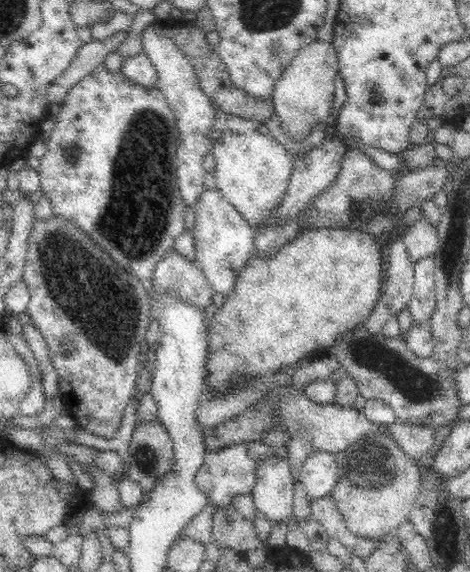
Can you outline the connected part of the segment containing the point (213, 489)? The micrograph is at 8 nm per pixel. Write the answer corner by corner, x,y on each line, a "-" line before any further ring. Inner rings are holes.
255,440
236,442
207,452
203,466
199,468
199,472
195,476
199,490
205,495
206,506
212,508
213,511
221,510
221,508
230,506
236,496
251,494
255,482
256,462
265,455
281,455
286,458
286,448
284,446
263,445

